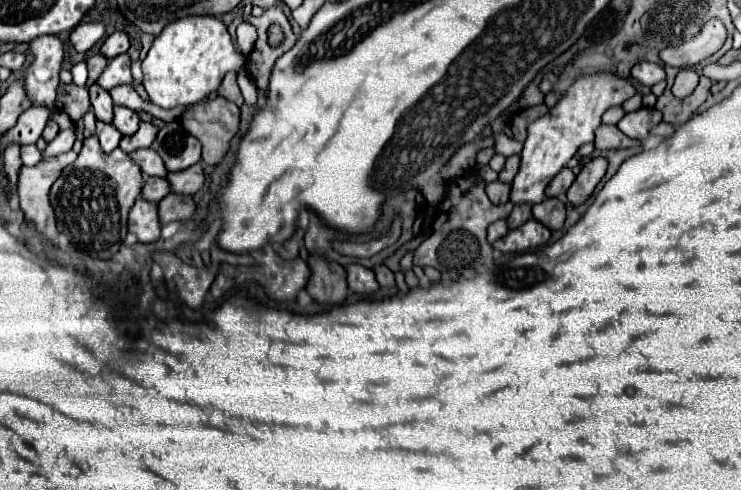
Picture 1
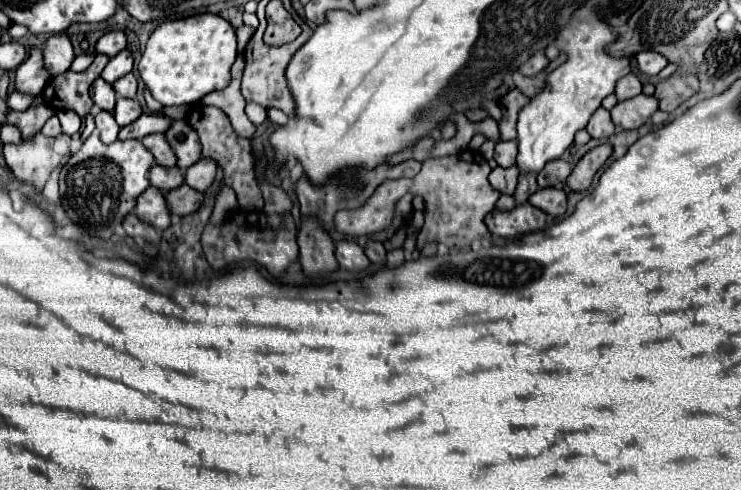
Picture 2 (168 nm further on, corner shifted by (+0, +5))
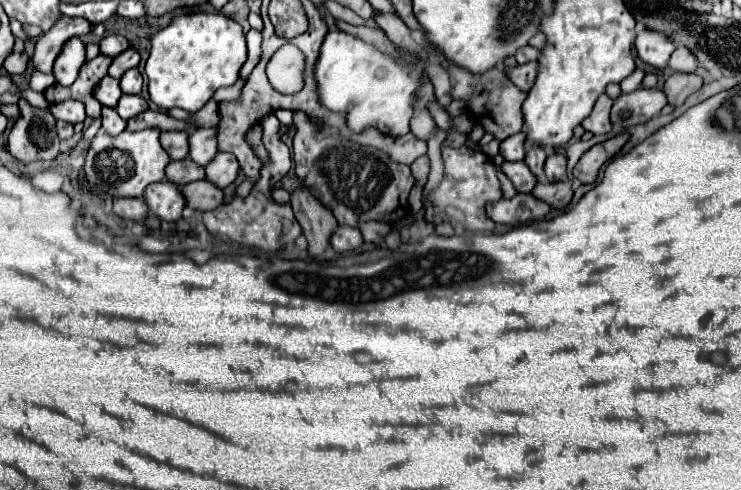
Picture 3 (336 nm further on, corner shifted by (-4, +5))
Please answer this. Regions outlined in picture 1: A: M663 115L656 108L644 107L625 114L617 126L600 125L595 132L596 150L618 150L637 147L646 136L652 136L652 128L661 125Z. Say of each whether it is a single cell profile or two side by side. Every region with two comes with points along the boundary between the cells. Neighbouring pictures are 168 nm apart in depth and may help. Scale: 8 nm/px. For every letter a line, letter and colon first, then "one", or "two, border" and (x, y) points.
A: two, border (617, 126), (625, 135), (635, 138), (640, 143)

